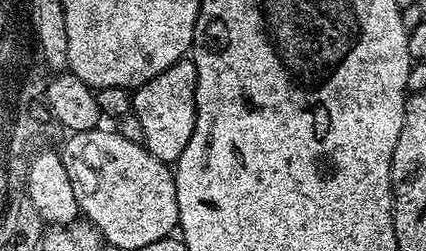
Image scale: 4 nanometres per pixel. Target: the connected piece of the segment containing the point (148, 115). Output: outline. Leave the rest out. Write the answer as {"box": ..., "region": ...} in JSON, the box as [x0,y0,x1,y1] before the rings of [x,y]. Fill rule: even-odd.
{"box":[131,59,197,162],"region":[[[192,59],[175,62],[163,74],[151,78],[151,82],[141,85],[131,96],[131,112],[137,115],[141,127],[140,139],[145,149],[155,158],[166,162],[176,162],[187,150],[191,134],[195,130],[197,117],[197,66]]]}

